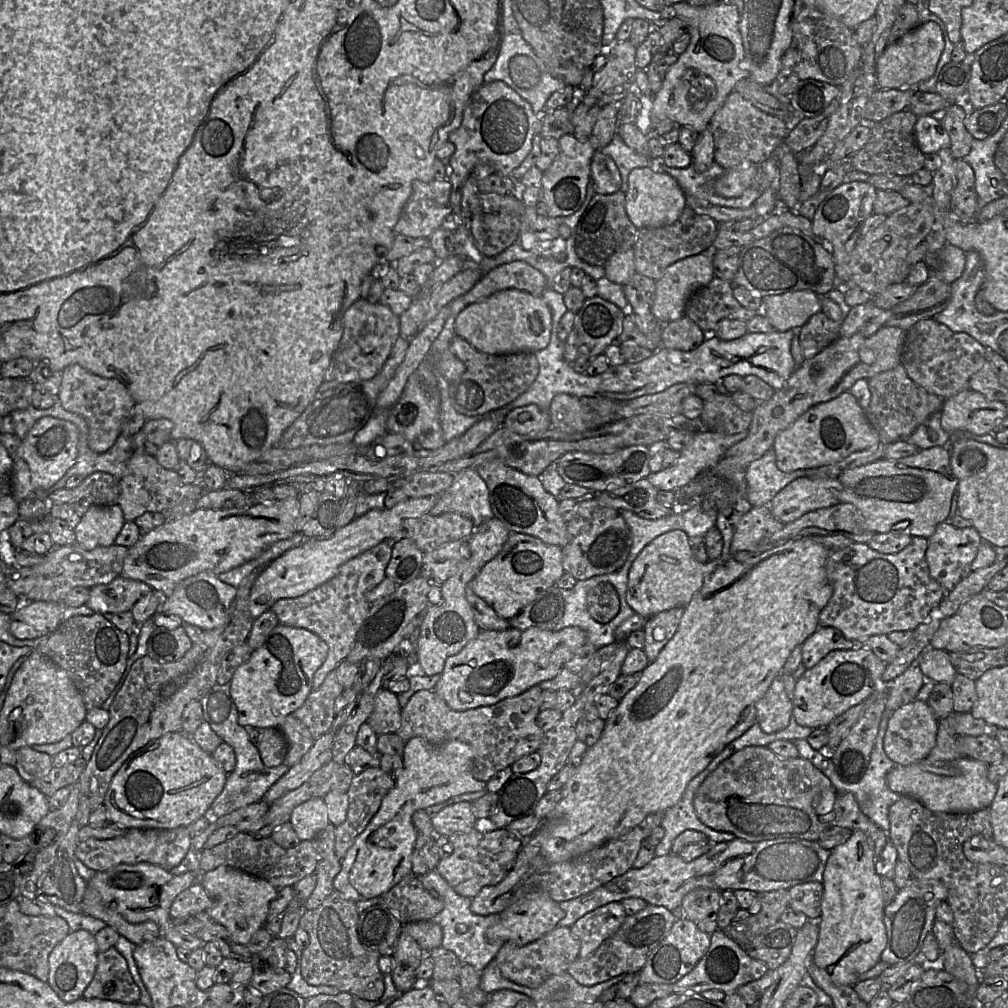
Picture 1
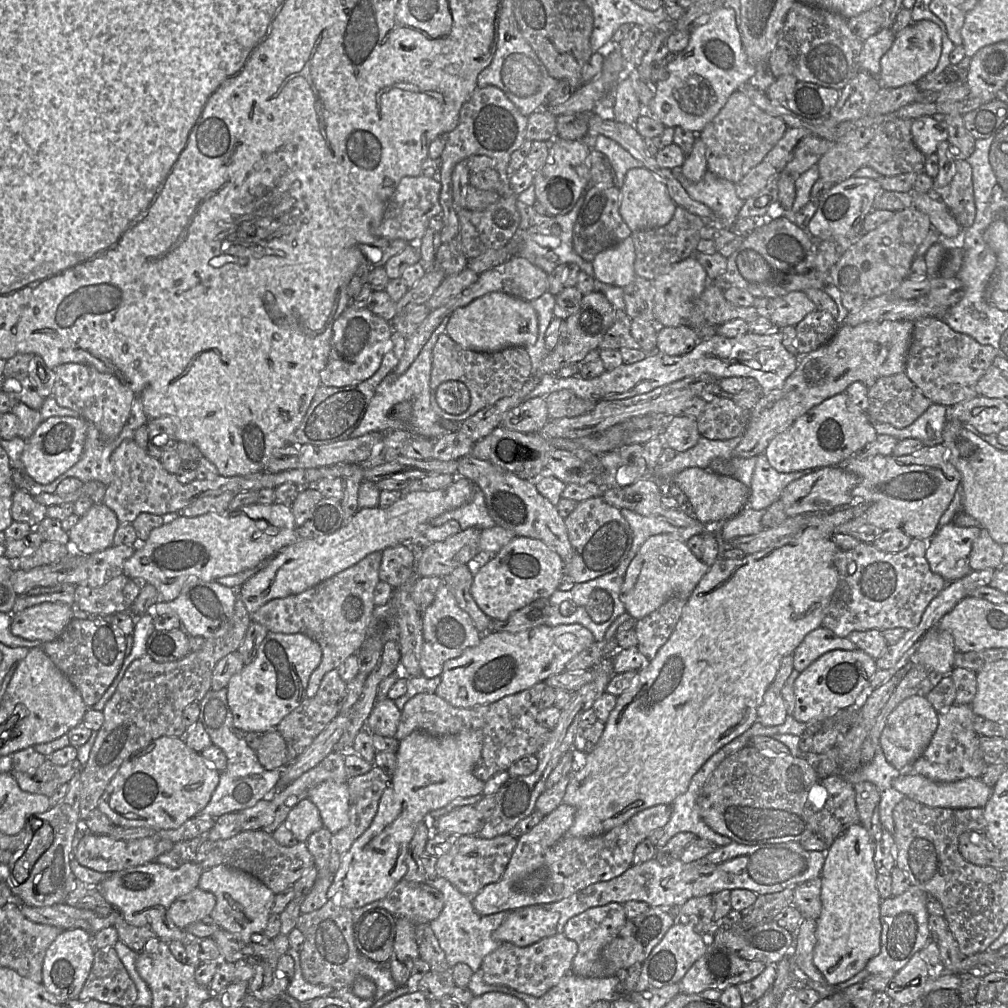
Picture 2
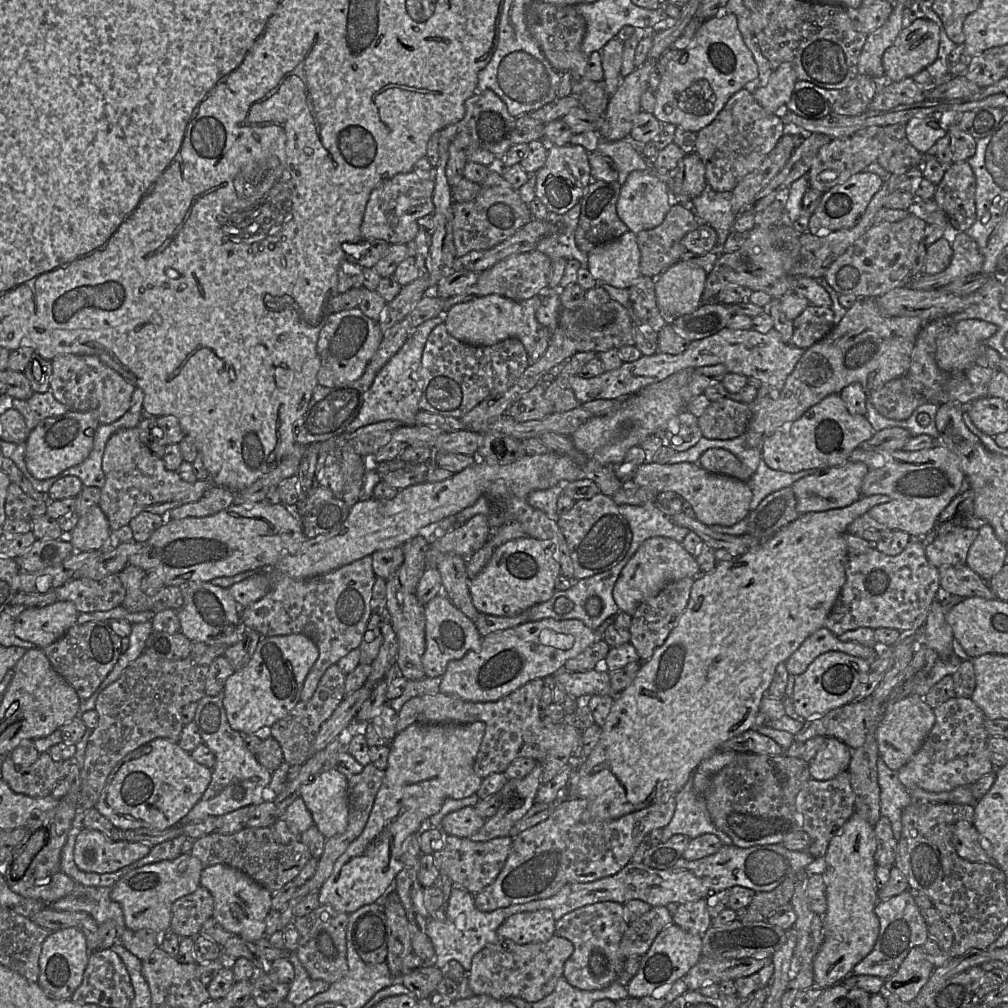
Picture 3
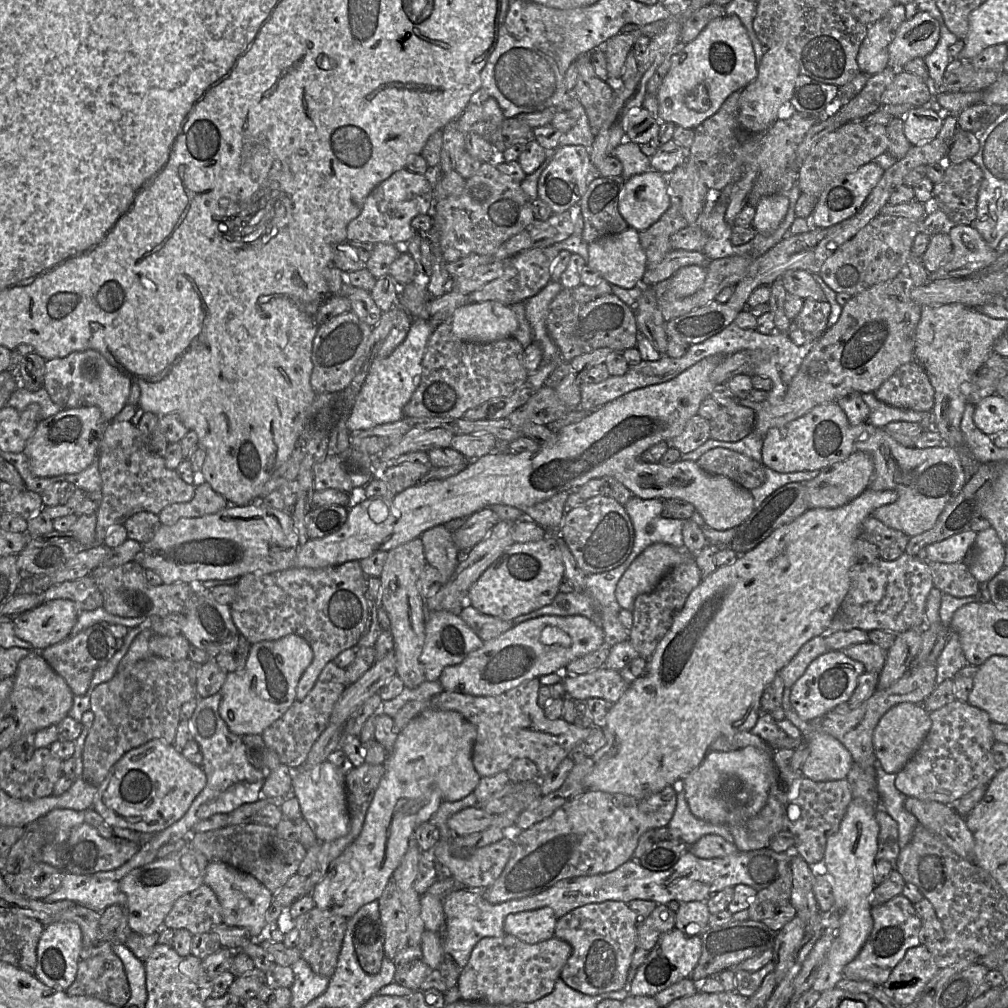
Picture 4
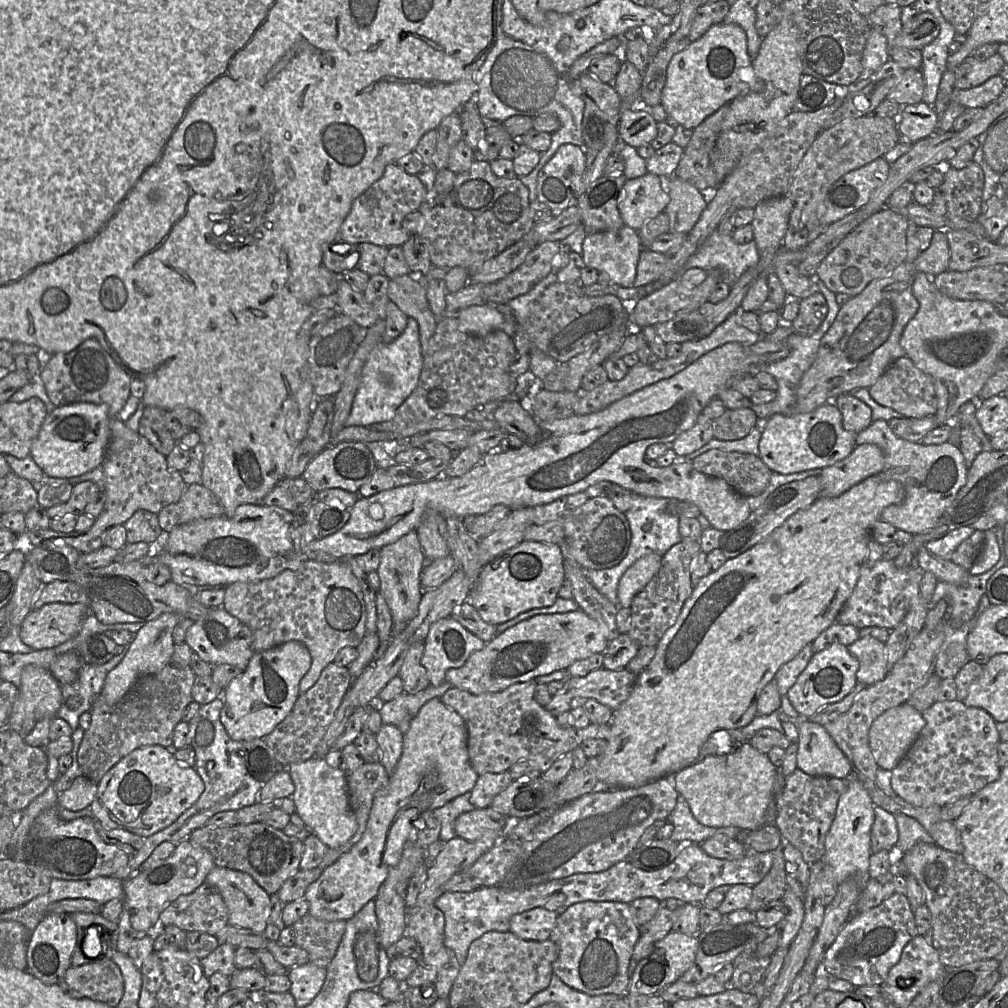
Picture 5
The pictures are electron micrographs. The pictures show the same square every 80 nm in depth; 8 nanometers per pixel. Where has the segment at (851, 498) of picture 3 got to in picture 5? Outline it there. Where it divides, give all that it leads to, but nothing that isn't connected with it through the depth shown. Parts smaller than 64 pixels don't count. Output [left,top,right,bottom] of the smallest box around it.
[819,444,886,497]

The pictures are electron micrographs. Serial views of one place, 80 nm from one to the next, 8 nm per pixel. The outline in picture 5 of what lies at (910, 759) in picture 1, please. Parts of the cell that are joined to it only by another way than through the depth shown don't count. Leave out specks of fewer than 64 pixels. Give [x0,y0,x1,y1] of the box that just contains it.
[869,703,925,770]

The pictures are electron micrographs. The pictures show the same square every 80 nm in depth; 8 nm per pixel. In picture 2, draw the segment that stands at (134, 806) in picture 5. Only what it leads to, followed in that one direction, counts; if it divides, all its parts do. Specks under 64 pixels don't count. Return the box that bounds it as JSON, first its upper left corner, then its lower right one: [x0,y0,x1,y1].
[97,736,220,829]

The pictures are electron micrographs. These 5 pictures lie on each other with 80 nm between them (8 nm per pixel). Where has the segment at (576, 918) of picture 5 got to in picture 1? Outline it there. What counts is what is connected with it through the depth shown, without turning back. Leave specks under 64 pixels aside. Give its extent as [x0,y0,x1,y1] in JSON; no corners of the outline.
[571,902,627,958]

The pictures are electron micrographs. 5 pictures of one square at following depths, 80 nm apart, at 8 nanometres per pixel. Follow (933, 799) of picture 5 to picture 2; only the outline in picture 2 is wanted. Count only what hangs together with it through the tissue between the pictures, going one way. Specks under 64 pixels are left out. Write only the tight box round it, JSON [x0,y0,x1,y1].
[905,704,987,783]

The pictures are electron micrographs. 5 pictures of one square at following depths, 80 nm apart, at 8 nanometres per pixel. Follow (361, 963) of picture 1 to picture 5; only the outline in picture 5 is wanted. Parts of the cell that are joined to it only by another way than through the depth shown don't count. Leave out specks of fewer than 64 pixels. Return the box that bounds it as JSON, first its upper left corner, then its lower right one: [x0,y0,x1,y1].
[293,914,346,968]

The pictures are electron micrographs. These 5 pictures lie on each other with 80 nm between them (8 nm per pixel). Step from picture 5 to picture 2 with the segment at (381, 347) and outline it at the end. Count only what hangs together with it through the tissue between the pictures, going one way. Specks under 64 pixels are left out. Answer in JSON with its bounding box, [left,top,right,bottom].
[350,316,449,440]

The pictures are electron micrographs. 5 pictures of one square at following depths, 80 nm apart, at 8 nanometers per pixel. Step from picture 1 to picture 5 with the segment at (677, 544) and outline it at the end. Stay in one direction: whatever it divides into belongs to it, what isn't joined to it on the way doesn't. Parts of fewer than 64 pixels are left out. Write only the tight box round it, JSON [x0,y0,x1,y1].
[618,553,662,608]

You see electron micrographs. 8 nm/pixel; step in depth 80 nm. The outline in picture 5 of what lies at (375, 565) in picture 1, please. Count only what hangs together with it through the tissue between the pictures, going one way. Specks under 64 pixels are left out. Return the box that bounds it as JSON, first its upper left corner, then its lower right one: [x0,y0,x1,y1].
[222,559,366,694]

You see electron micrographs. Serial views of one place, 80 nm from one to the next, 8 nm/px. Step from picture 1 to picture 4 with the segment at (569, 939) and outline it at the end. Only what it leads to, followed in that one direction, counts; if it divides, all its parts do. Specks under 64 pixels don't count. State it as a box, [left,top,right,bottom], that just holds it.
[457,934,572,1005]

